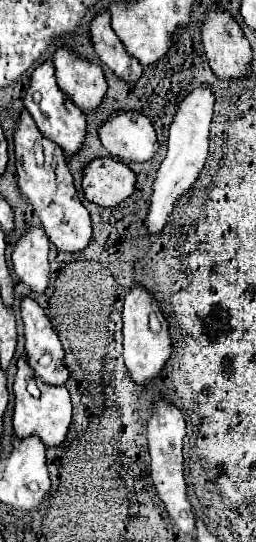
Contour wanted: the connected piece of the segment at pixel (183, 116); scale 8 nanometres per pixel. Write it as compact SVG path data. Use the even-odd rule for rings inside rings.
M201 83L197 85L177 107L173 123L169 127L169 139L167 139L167 157L163 159L155 185L153 185L153 197L151 197L151 209L147 215L147 229L151 233L159 233L175 205L175 201L185 195L195 179L199 177L205 157L207 157L207 139L209 139L209 123L213 115L215 95L211 91L211 85Z

